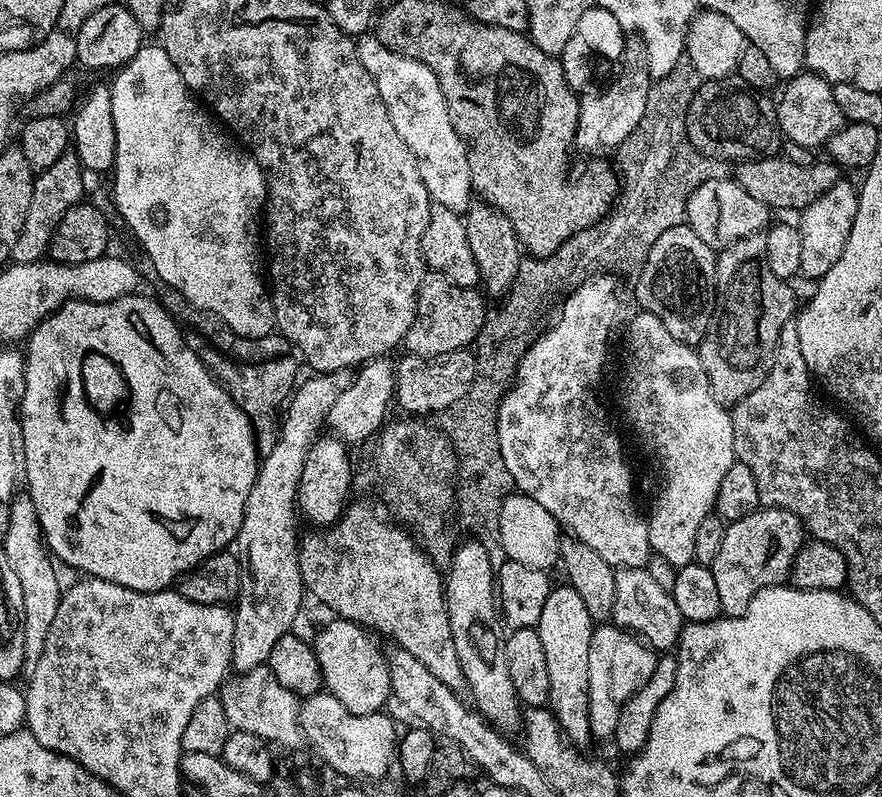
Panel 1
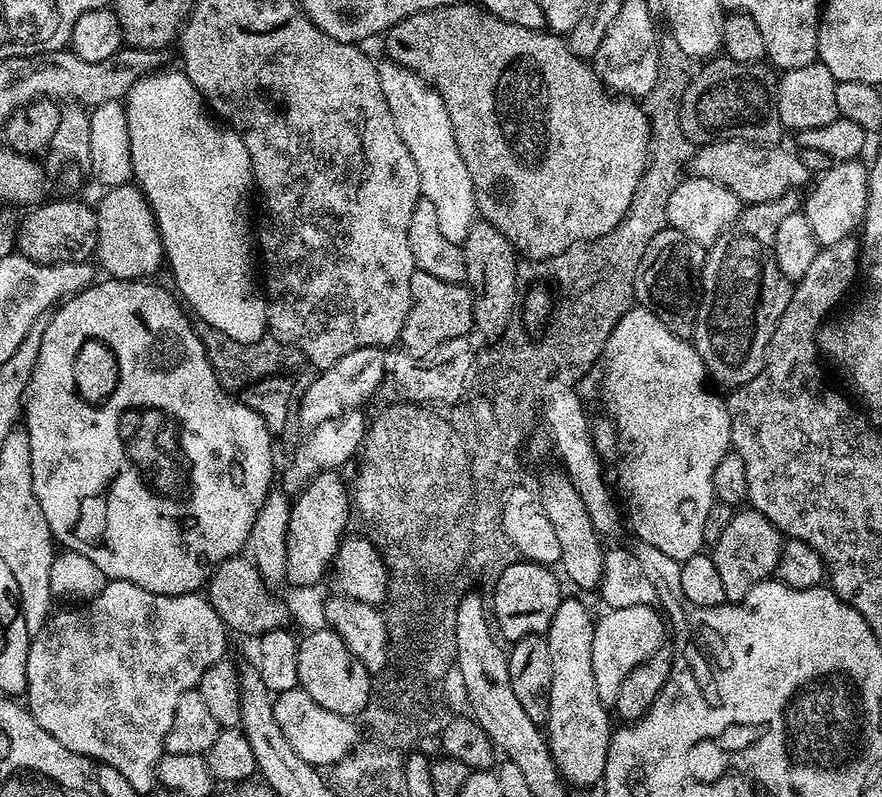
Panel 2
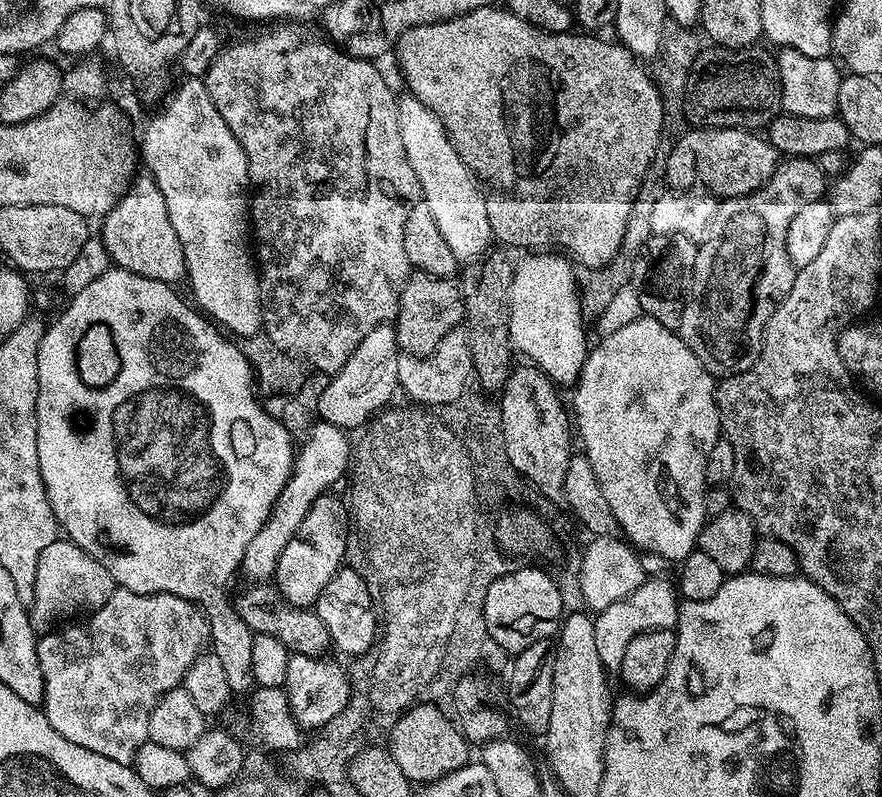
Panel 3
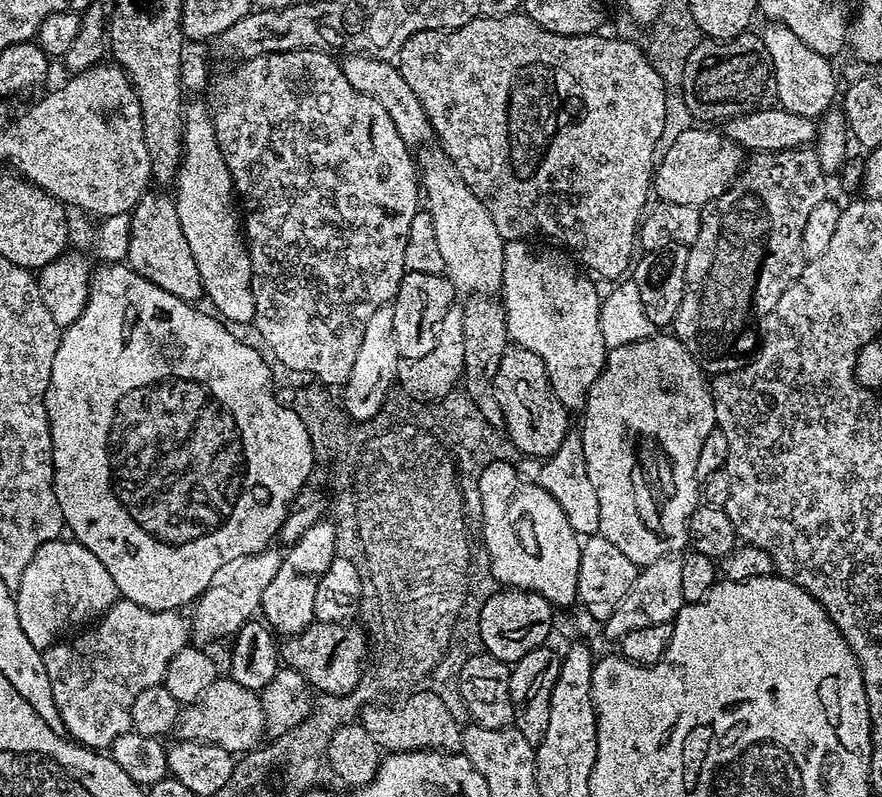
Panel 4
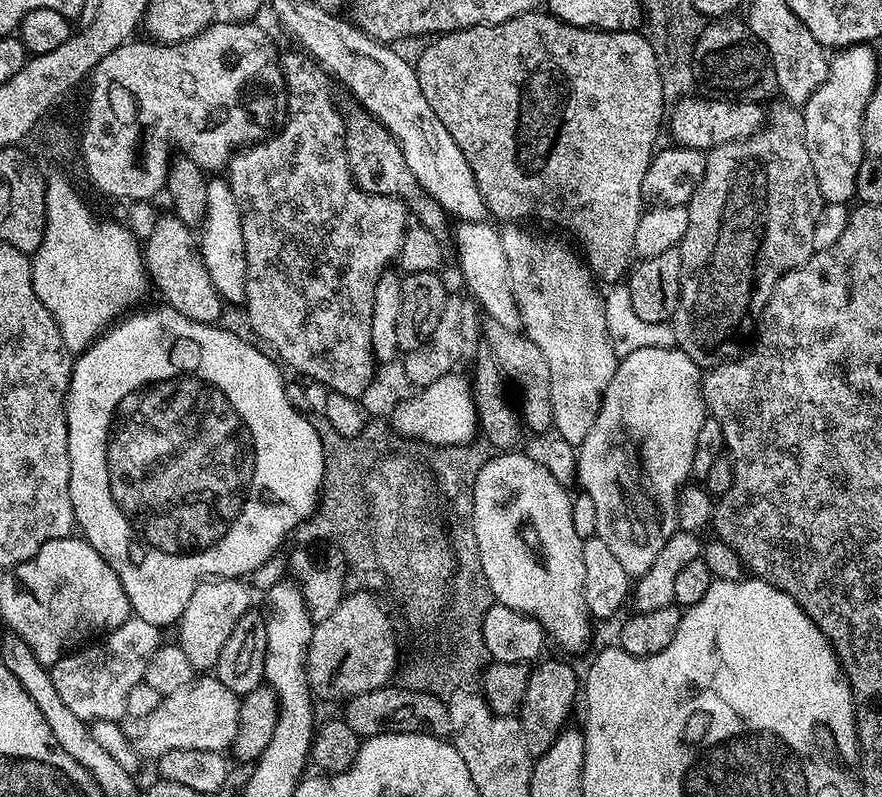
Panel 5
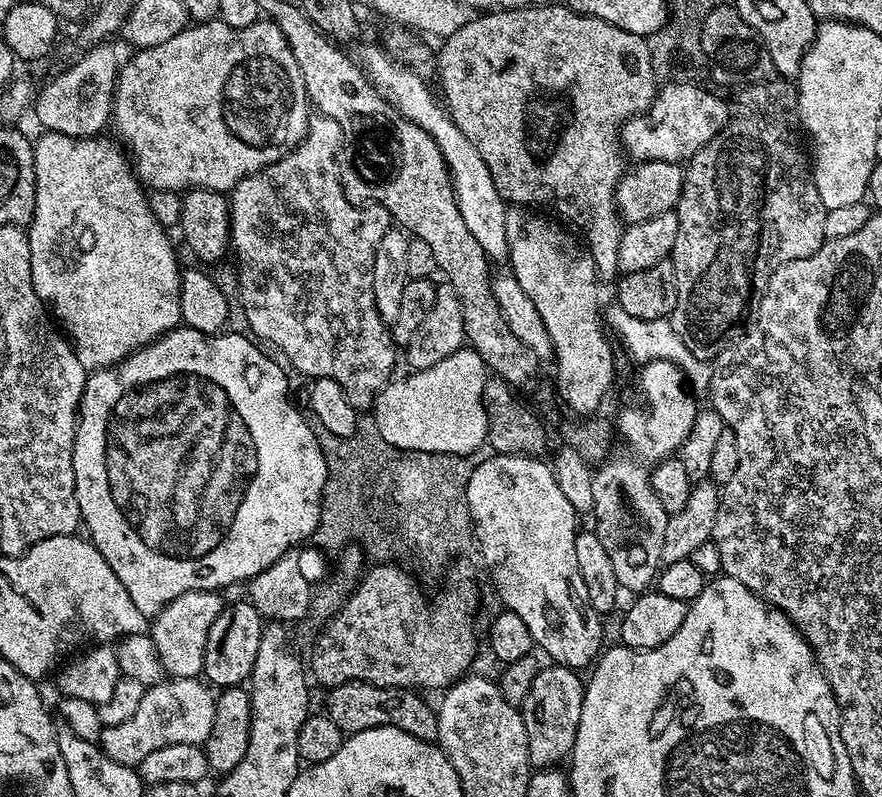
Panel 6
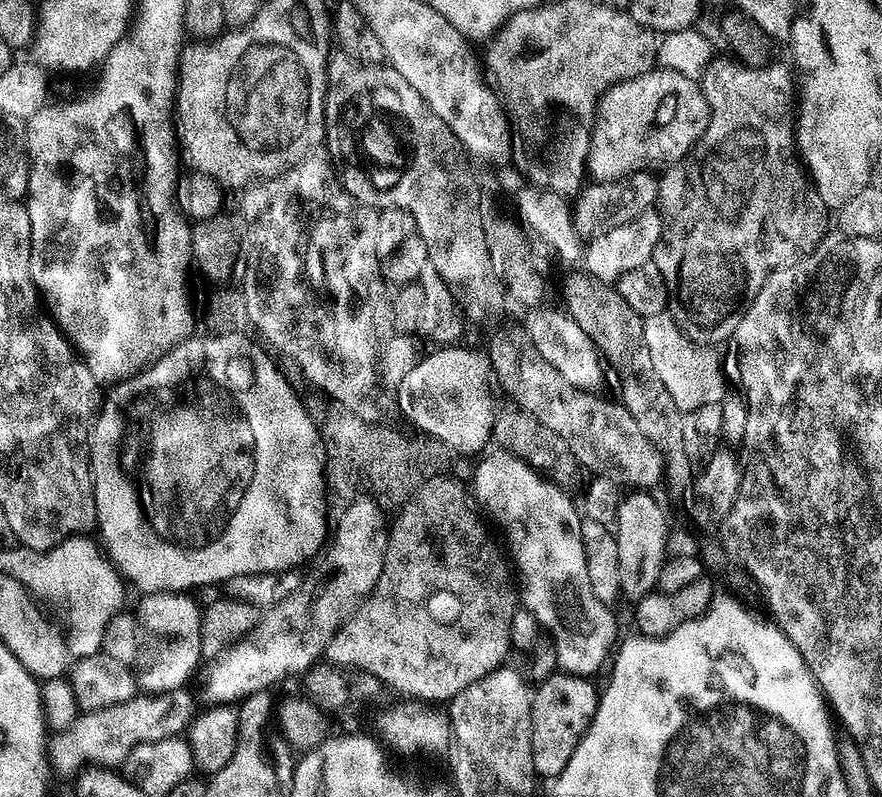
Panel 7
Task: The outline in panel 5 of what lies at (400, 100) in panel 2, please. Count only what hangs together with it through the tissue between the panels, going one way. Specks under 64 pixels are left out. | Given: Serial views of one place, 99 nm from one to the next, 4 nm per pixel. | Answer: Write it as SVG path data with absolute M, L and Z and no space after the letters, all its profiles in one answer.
M466 220L456 224L456 260L460 263L460 276L468 292L480 303L487 319L506 326L506 330L521 331L519 304L515 300L514 286L510 278L510 266L506 262L506 250L502 250L499 231L488 222Z

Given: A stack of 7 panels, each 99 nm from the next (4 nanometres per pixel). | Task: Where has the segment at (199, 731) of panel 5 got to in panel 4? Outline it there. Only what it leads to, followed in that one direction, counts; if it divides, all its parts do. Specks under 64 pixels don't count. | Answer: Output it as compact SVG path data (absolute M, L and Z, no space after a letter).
M217 678L206 690L204 699L187 705L176 721L175 735L181 740L197 740L214 746L222 746L222 750L233 754L251 752L261 747L266 736L264 711L257 693L246 690L246 686L238 686L231 678Z

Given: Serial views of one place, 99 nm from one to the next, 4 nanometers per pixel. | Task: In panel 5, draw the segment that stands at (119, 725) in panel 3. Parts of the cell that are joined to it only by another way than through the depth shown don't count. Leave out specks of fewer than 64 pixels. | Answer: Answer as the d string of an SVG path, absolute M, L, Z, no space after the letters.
M133 614L103 638L60 656L58 662L50 665L50 671L62 702L66 702L67 708L86 722L119 721L126 710L126 698L130 698L130 690L144 679L145 659L162 643L160 636L161 629L150 626L150 622L142 622L142 618Z

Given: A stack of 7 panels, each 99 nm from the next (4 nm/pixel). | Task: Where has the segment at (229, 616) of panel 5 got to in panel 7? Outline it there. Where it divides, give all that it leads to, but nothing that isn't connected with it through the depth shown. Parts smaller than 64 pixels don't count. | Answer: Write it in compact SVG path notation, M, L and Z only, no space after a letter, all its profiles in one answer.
M150 592L141 595L140 605L134 608L136 630L140 633L140 655L134 668L134 677L139 691L144 694L171 694L181 691L192 671L202 659L200 650L201 605L191 600L184 592Z

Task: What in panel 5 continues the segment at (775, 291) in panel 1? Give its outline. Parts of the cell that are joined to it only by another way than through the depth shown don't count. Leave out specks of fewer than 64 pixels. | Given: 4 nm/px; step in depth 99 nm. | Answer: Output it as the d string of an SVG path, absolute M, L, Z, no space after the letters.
M787 102L773 103L766 112L766 123L759 132L752 136L745 136L742 140L726 142L722 146L711 149L706 156L706 170L702 182L696 188L696 193L688 201L688 225L686 234L680 239L679 250L682 258L682 278L680 279L680 301L676 307L676 312L670 321L672 326L672 338L675 347L683 350L701 370L717 368L723 364L726 358L732 358L741 351L740 343L744 339L753 335L757 327L760 315L764 312L764 307L768 305L770 294L774 286L791 270L800 268L810 259L814 251L814 222L818 218L821 208L826 201L820 196L818 190L818 178L814 174L814 162L810 162L810 150L806 150L806 130L804 129L803 111L795 104Z

